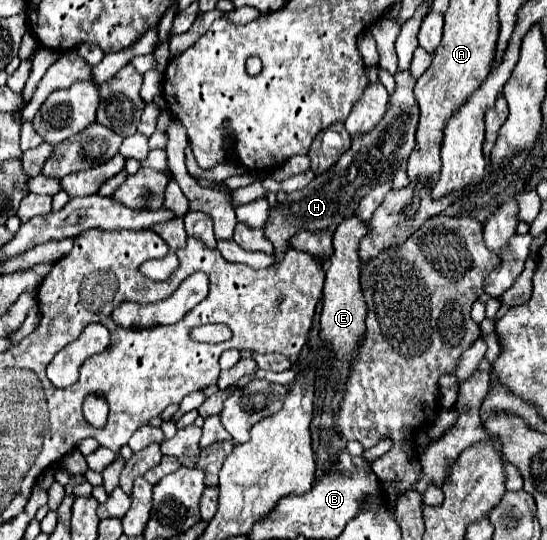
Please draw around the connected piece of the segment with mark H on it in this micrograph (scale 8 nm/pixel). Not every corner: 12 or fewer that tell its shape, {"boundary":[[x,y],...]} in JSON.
{"boundary":[[409,71],[379,125],[271,209],[279,267],[297,231],[325,231],[393,179],[415,147]]}

